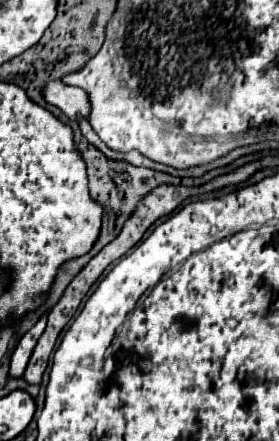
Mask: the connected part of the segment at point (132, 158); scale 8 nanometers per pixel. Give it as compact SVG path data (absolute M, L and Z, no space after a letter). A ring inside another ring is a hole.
M53 80L53 82L47 82L45 88L43 88L43 98L47 100L47 104L51 106L57 106L63 114L67 114L71 120L77 120L79 126L81 126L81 132L83 136L93 144L97 146L109 160L125 160L133 166L145 166L145 168L151 168L151 170L159 170L159 172L167 172L171 174L173 168L169 166L163 166L159 162L153 162L145 156L141 156L139 152L129 152L129 154L121 154L121 152L113 152L109 150L101 138L95 134L95 130L91 128L87 116L89 116L89 98L85 96L83 90L75 88L75 86L67 86L63 84L61 80Z

